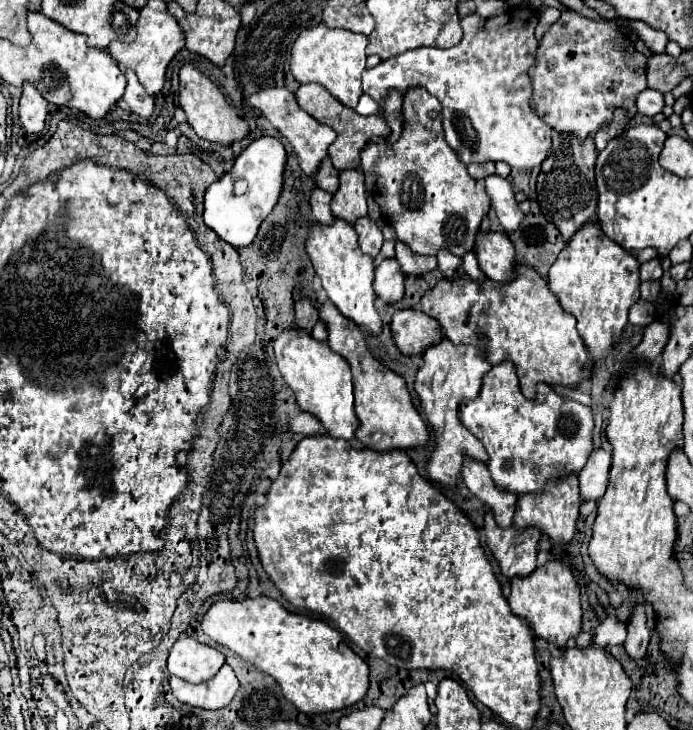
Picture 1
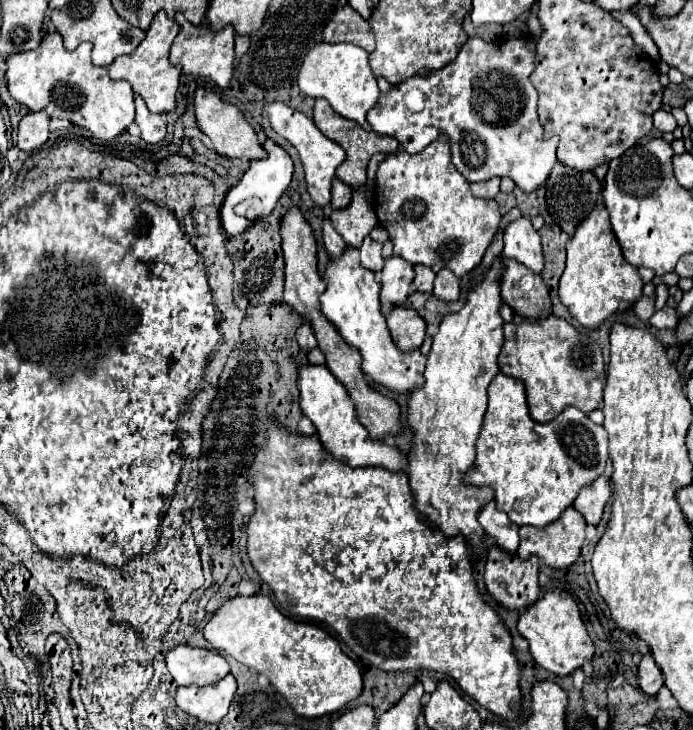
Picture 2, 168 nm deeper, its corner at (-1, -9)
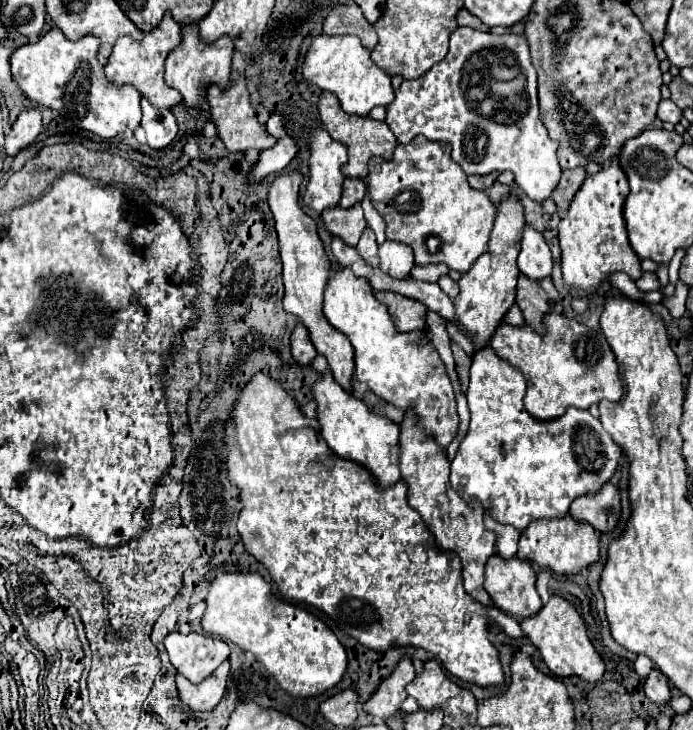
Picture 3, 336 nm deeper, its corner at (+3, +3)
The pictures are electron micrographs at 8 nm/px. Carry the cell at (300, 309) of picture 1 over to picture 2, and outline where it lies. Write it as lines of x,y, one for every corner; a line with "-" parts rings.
302,324
296,332
296,340
298,340
298,346
302,348
302,352
310,352
312,348
316,348
316,336
312,332
312,326
310,324

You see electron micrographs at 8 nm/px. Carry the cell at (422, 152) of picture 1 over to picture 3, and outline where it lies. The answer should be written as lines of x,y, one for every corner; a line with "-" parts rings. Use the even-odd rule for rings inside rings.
416,136
406,146
398,144
392,160
374,156
368,168
368,192
374,208
386,220
386,236
410,246
416,264
442,262
452,270
468,272
478,256
488,250
496,206
486,192
470,188
466,174
450,158
446,142
-
428,236
440,240
436,252
428,250

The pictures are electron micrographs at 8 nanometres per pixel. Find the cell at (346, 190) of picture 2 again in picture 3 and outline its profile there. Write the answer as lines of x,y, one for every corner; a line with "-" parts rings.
346,178
344,186
342,186
342,198
340,198
340,206
342,208
350,208
352,204
360,202
366,194
366,184
360,178

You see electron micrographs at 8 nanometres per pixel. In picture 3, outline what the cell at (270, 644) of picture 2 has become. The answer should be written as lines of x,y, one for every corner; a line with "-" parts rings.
226,572
212,580
206,596
202,628
212,636
230,640
238,648
252,652
280,688
296,698
324,694
334,688
348,670
346,650
336,634
314,614
278,600
272,594
270,584
256,572

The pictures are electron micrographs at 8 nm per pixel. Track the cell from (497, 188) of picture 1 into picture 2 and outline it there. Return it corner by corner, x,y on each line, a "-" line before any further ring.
518,218
504,232
504,258
516,260
536,274
544,270
544,254
538,232
528,218

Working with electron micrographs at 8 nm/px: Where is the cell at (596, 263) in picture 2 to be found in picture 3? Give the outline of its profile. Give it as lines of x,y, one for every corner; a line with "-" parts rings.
614,158
612,166
588,176
588,180
578,190
578,196
574,196
570,210
560,220
558,238
562,248
562,276
564,284
570,288
570,294
592,294
604,280
608,280
616,272
624,272
634,280
642,276
640,258
630,248
626,226
622,220
622,206
628,190
628,180
618,168
618,160

